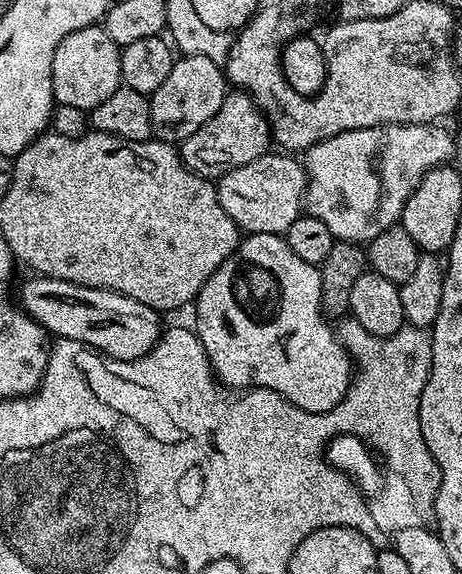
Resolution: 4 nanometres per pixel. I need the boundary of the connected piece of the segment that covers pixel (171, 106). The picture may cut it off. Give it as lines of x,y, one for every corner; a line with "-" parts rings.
185,55
175,61
172,72
164,84
149,95
150,111
154,121
154,138
159,142
181,144
196,128
200,128
212,116
228,93
228,83
223,67
208,60
206,56

